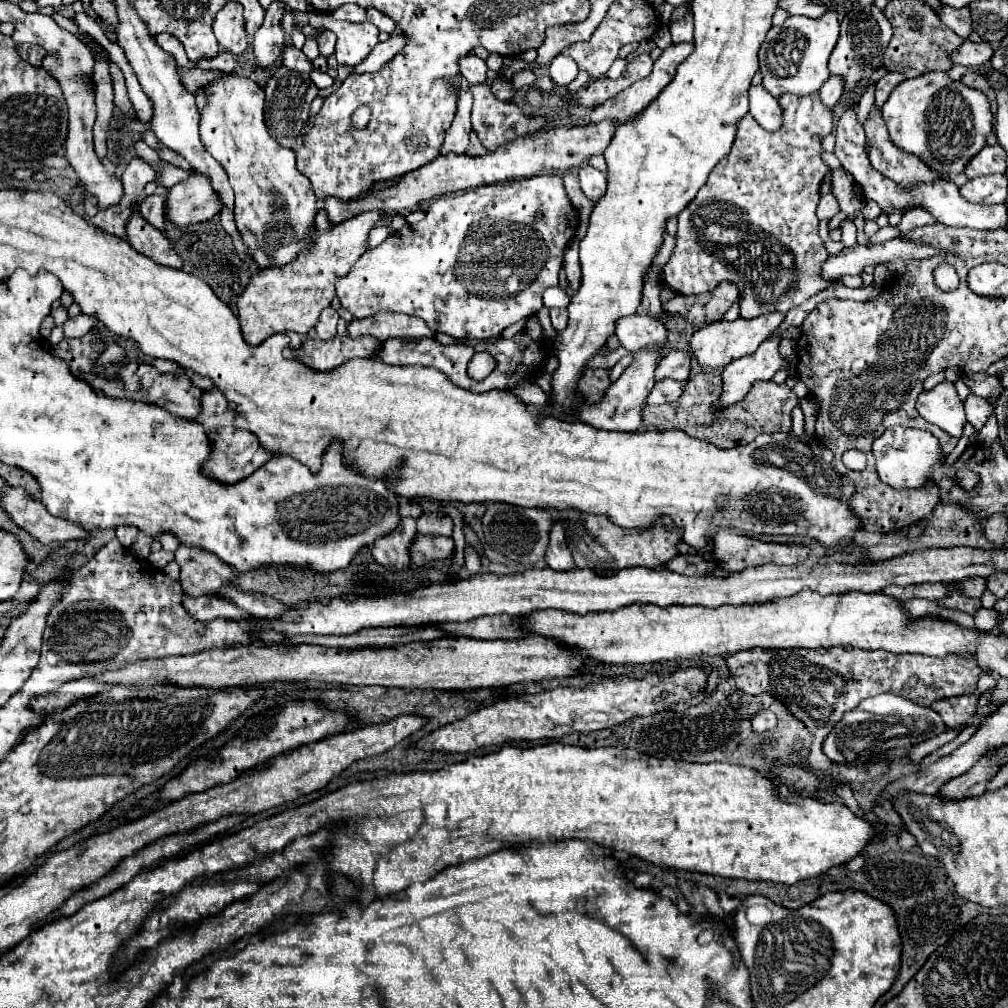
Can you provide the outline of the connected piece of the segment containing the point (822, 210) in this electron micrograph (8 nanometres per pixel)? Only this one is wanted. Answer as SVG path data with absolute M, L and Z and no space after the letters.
M826 194L826 196L820 198L820 202L818 202L818 210L816 210L818 220L834 218L838 212L840 212L840 206L838 206L838 200L834 198L834 194Z

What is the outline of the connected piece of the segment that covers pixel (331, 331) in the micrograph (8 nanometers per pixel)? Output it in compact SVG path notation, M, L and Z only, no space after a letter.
M326 308L320 314L318 324L314 326L314 332L322 340L330 340L330 338L336 336L336 324L338 324L338 312L334 308Z

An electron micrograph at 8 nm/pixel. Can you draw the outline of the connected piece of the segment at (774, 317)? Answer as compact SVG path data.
M770 312L766 316L756 316L754 320L746 320L746 318L738 318L734 322L726 322L726 320L720 320L720 322L714 322L714 324L708 324L700 330L694 332L692 340L690 340L690 346L692 346L692 354L696 356L698 364L702 366L726 366L730 364L732 360L736 358L742 358L746 354L752 354L766 338L770 338L778 326L782 324L784 316L782 312Z

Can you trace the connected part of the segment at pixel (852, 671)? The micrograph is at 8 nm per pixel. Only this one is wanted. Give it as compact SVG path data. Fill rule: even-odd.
M752 648L746 652L738 652L726 658L726 664L736 678L736 684L746 694L772 692L776 698L784 700L788 710L800 718L814 742L812 752L808 754L808 768L812 768L824 780L828 778L828 786L842 798L842 802L860 818L870 824L878 822L874 812L864 812L856 798L850 792L850 786L840 778L834 764L824 756L822 742L832 732L838 720L854 710L864 698L878 696L884 692L908 698L918 706L930 706L936 700L960 696L976 690L978 678L982 670L978 668L974 658L962 656L946 656L946 658L930 658L922 654L892 654L884 650L863 650L860 648L794 648L794 650L764 650Z

